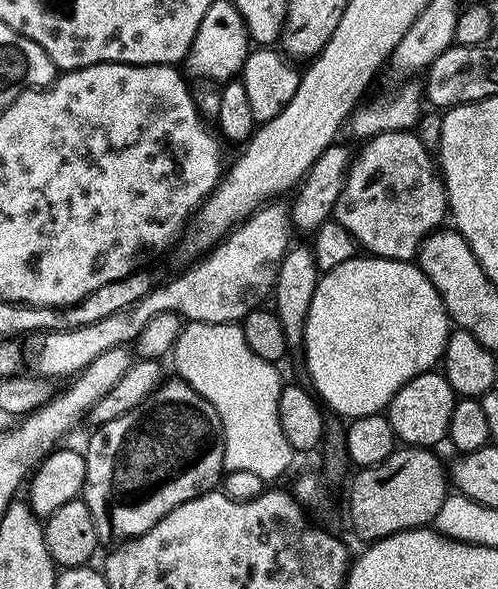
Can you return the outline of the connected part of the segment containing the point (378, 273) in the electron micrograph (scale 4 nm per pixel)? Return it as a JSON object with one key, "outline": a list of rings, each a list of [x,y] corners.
{"outline":[[[354,258],[343,262],[343,266],[335,266],[335,270],[324,273],[318,279],[315,298],[311,298],[311,310],[307,314],[305,323],[305,368],[309,371],[309,376],[313,379],[311,388],[314,393],[323,401],[324,407],[330,413],[342,418],[356,418],[358,416],[370,416],[376,412],[384,413],[388,409],[393,395],[399,391],[411,378],[419,374],[436,369],[442,363],[445,354],[445,343],[449,341],[451,331],[451,321],[445,312],[445,303],[441,300],[441,295],[435,290],[431,283],[416,263],[403,260],[382,260],[380,258]]]}

